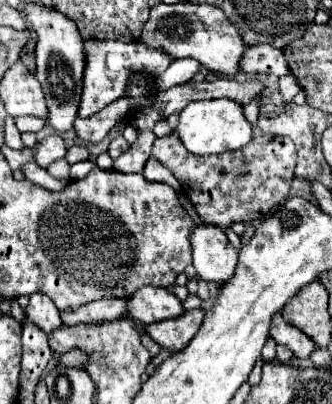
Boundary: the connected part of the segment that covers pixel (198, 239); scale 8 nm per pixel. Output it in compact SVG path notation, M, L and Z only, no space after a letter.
M197 225L191 233L191 245L199 279L223 285L233 277L239 251L229 243L223 229L215 225Z

